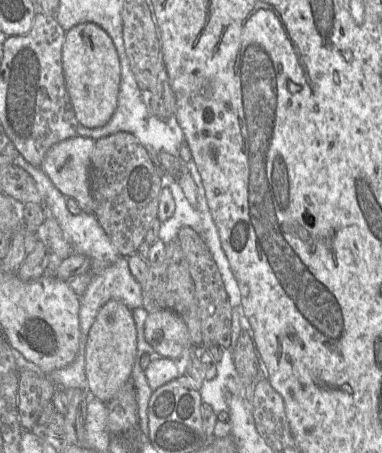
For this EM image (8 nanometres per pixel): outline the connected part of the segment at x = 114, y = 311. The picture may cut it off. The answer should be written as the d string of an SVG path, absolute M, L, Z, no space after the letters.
M119 300L108 301L100 310L87 338L85 372L88 390L107 403L131 379L137 352L137 330L132 310Z

